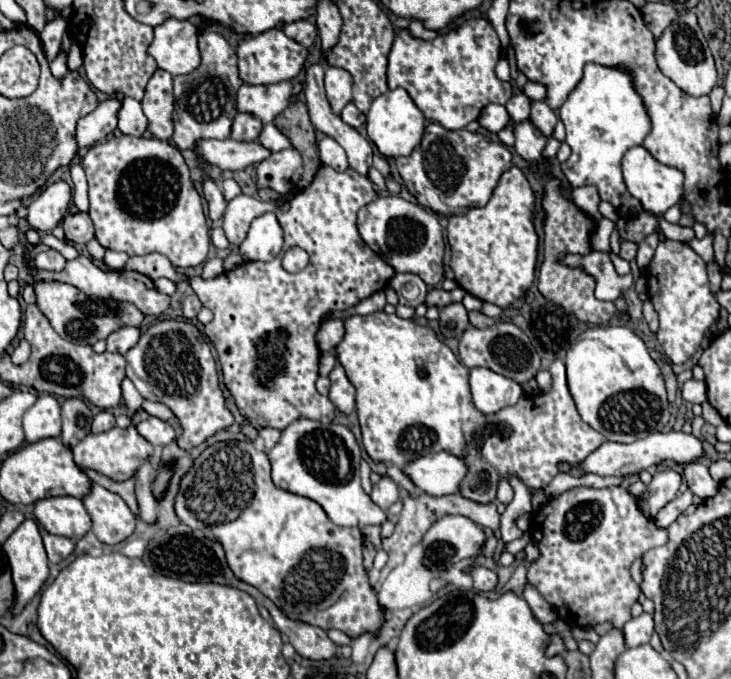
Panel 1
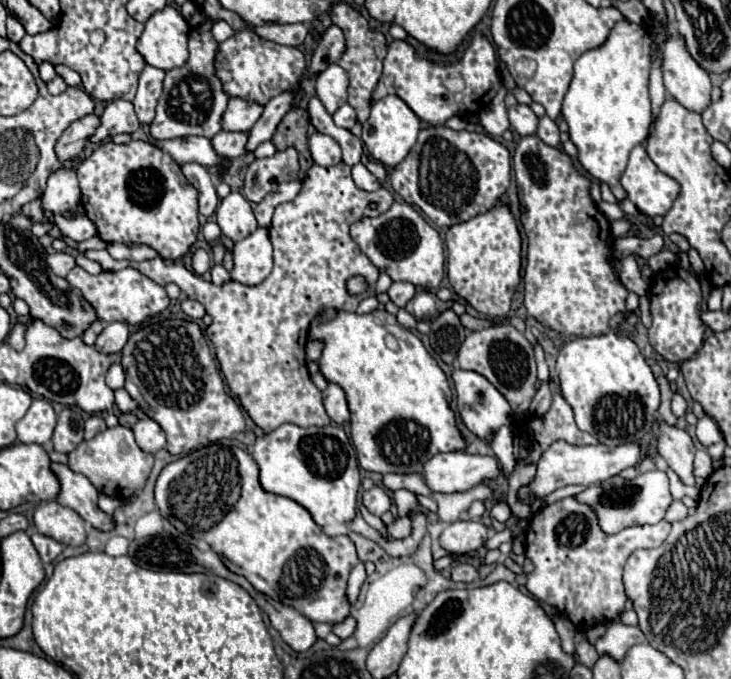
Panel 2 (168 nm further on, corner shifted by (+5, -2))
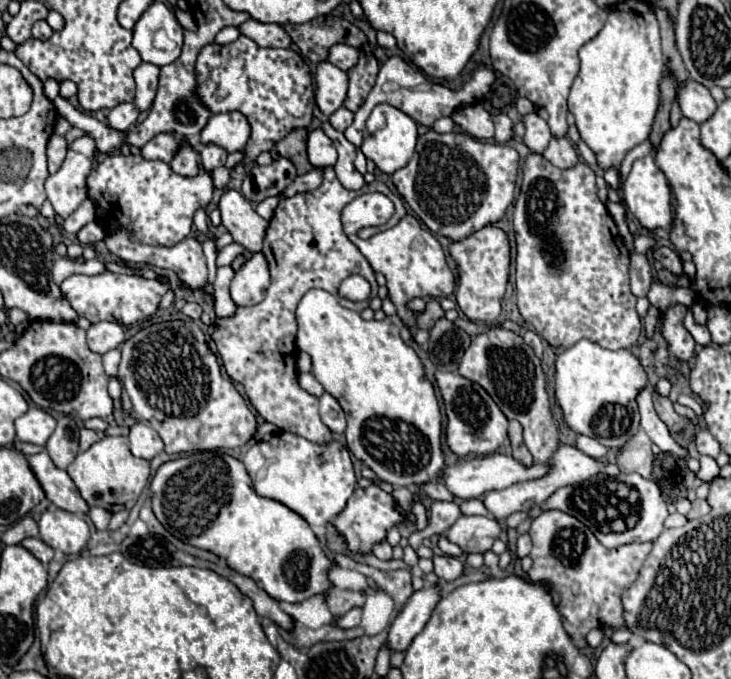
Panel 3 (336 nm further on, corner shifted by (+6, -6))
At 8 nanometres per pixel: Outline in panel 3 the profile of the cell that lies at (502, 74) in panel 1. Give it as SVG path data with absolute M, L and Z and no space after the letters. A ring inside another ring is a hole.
M500 113L500 115L494 115L492 117L494 121L494 127L496 127L496 133L494 133L494 139L498 143L506 143L512 139L512 121L508 119L508 115Z

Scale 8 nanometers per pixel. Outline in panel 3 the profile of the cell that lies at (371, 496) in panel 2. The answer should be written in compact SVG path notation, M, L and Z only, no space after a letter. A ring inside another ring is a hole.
M370 485L368 489L358 487L350 497L350 503L346 505L346 511L338 515L334 525L348 539L350 551L368 553L372 543L382 541L386 537L386 531L392 525L398 525L402 517L406 517L408 509L410 509L410 489L394 489L394 493L386 493L378 485Z

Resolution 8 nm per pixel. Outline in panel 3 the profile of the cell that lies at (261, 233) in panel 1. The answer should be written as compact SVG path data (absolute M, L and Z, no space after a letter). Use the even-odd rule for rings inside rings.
M252 253L252 257L236 271L230 285L230 295L234 303L240 307L254 305L264 299L268 285L270 285L270 273L266 259L262 253Z

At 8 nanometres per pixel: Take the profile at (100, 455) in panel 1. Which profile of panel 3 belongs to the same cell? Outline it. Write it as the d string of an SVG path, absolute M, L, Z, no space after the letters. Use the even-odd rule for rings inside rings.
M104 437L102 441L94 443L90 449L80 451L76 455L76 459L68 467L68 475L90 505L98 505L108 511L116 511L116 509L130 511L148 483L150 463L130 453L128 437Z

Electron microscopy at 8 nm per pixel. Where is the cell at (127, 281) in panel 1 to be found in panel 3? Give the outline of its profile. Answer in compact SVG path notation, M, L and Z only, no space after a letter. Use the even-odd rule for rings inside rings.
M108 271L94 277L70 275L60 287L80 317L86 317L90 323L114 321L120 325L134 325L152 317L158 311L162 295L168 291L168 285L158 283L156 279L146 279L140 275L116 275Z

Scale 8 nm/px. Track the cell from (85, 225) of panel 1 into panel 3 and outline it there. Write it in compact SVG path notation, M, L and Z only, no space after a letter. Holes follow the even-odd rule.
M88 223L78 231L78 241L80 245L92 245L96 241L102 241L106 237L106 233L102 231L102 227L98 227L98 223Z

